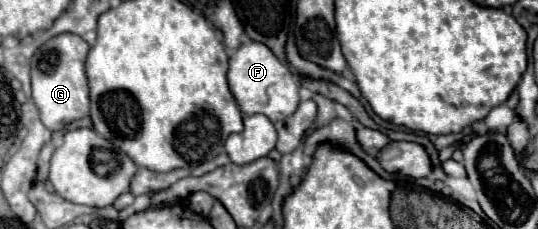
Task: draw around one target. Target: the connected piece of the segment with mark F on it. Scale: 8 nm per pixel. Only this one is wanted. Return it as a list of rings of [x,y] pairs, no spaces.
[[[249,42],[243,44],[231,58],[229,58],[229,72],[227,72],[229,88],[241,108],[243,114],[263,114],[271,122],[289,118],[299,104],[299,78],[289,70],[289,66],[279,60],[265,44]]]

